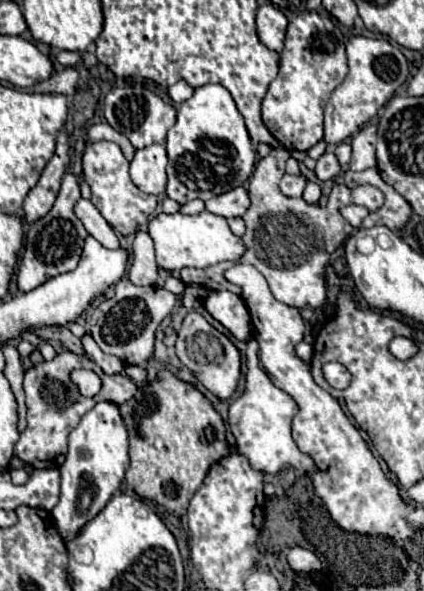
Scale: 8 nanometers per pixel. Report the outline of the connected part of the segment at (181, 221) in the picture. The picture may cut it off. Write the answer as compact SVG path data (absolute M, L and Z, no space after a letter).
M203 211L195 217L181 213L159 213L149 223L149 235L155 243L157 265L165 271L181 271L185 267L205 268L223 261L237 262L245 252L241 237L231 233L225 217L213 215L209 211Z

